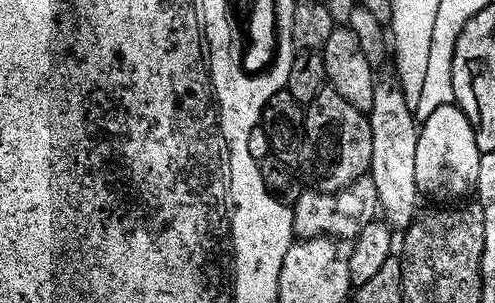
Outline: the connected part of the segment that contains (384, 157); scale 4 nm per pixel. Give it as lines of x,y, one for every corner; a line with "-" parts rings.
389,75
376,81
368,122
374,139
370,176
380,200
379,208
389,225
404,231
418,213
418,206
416,207
418,190
414,181
418,124
413,117
413,106
406,103
399,80
395,76

